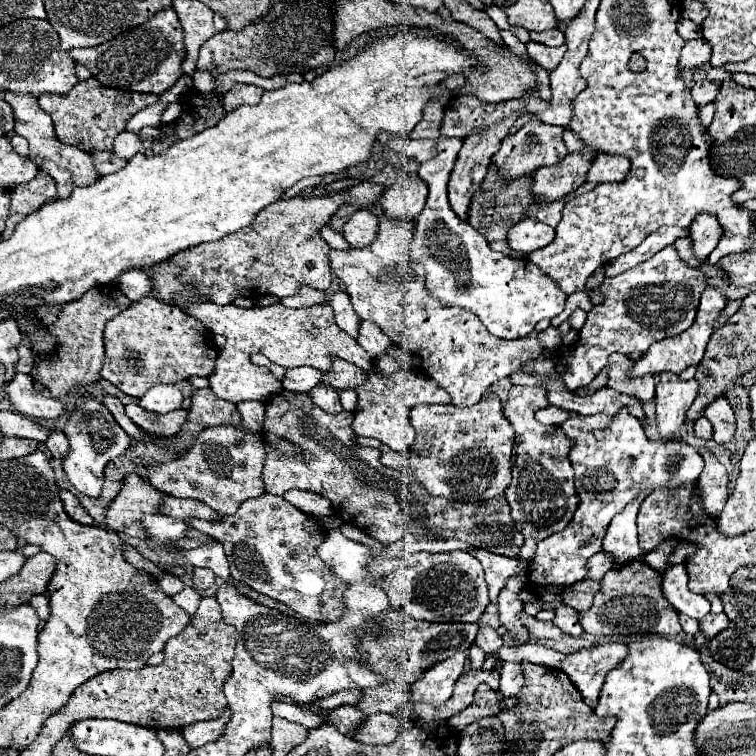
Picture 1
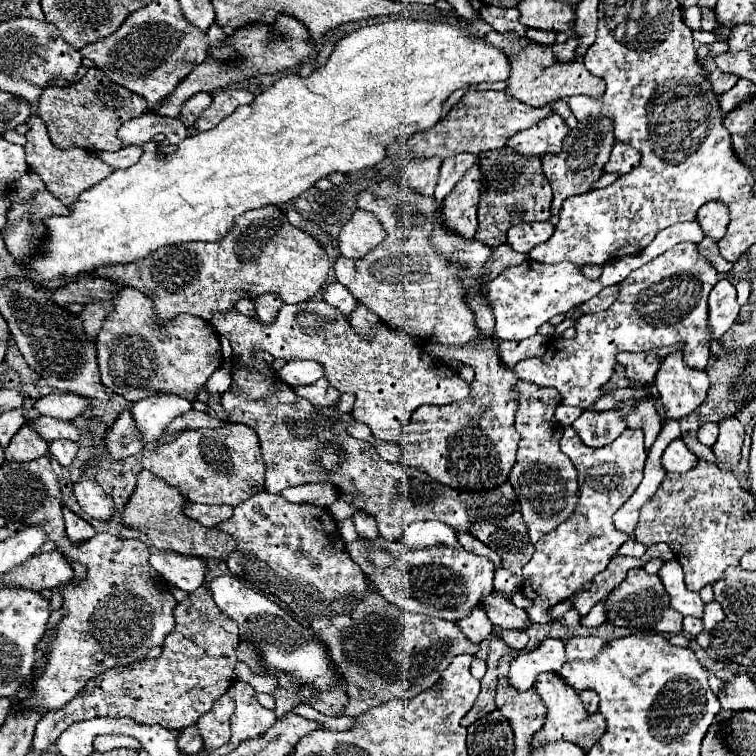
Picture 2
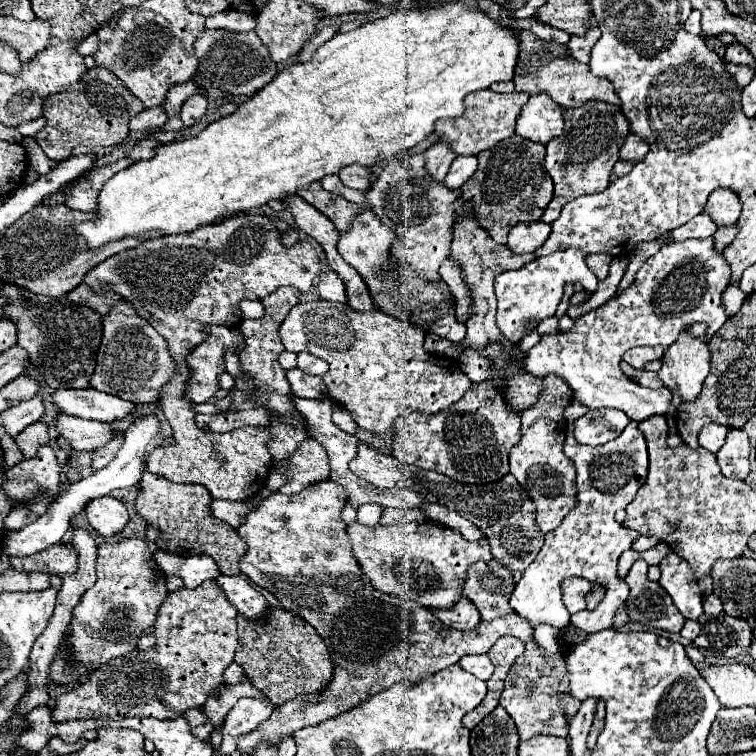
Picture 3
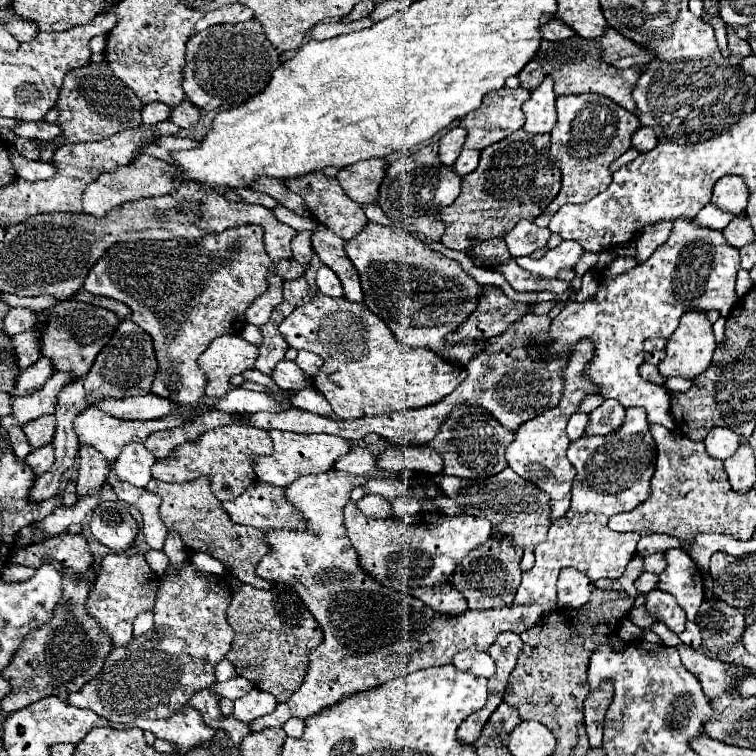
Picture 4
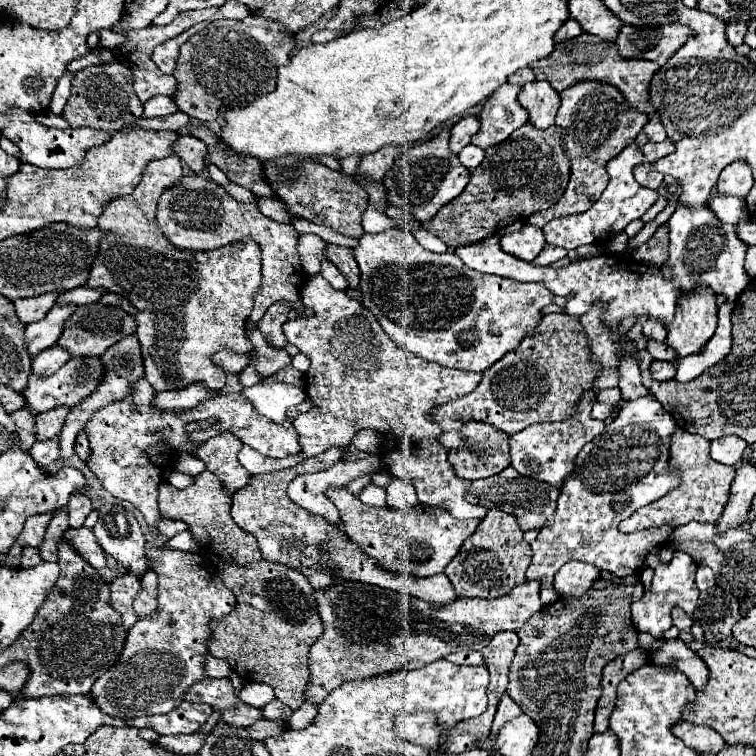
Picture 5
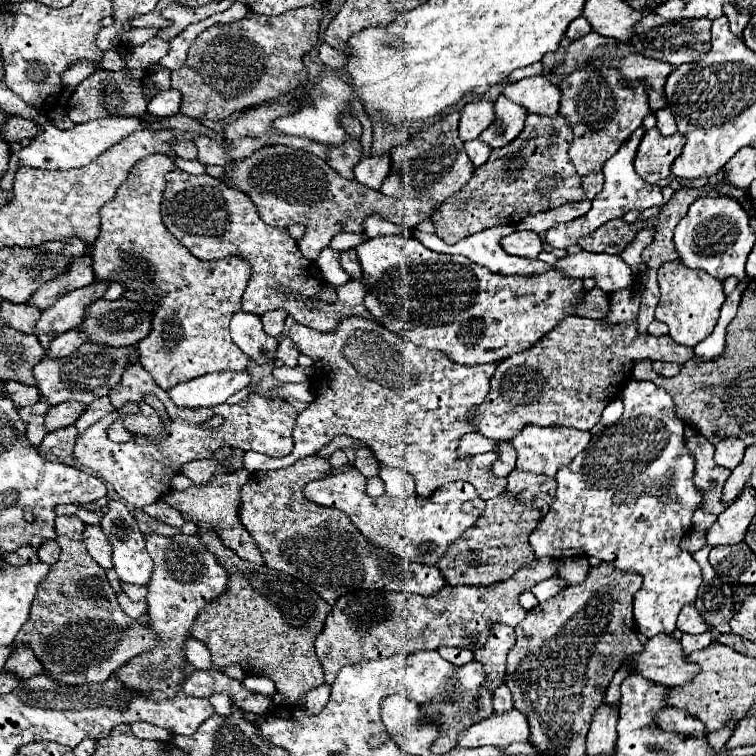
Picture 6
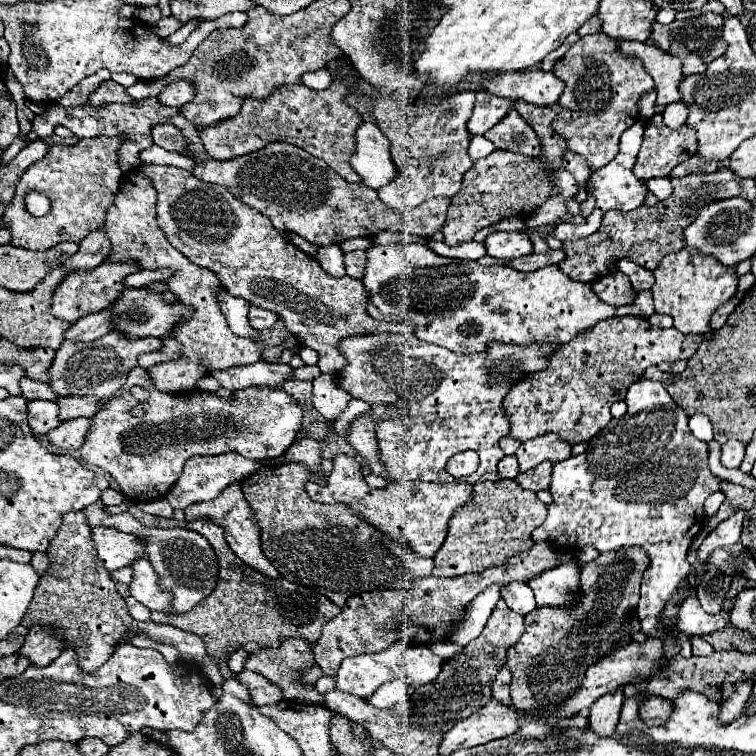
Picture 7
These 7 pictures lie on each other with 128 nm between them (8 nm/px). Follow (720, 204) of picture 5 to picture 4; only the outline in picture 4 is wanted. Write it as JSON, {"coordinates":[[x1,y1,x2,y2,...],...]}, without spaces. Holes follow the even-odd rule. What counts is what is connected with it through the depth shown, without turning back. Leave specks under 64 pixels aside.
{"coordinates":[[708,204,706,208,700,210,700,214,694,218,694,222,708,226,708,228,716,228,716,230,724,230,736,216,732,216,730,212,724,212,720,208,716,208,716,204]]}

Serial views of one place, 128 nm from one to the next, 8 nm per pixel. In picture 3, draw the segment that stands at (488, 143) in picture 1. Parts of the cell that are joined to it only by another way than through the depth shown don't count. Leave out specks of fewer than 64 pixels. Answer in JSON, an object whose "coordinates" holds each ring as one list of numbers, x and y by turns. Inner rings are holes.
{"coordinates":[[456,200,454,204,454,216,456,216,456,226,454,226,454,240,452,240,452,260,458,260,462,266,462,274,464,274,464,282,468,284,470,292,472,292,472,316,468,318,466,326,468,326,468,334,466,338,458,344,464,350,480,350,490,342,500,340,502,344,508,346,508,340,504,340,504,336,500,336,500,330,496,326,496,296,494,296,494,278,500,272,506,270,518,270,520,266,532,262,532,258,536,258,535,253,514,254,510,248,506,248,504,244,494,242,488,232,484,232,482,228,478,228,478,222,472,216,472,208,464,202,464,200],[492,382,472,384,468,392,438,414,414,412,402,420,392,454,404,464,446,474,456,482,488,484,508,474,508,452,520,440,520,418,512,414]]}

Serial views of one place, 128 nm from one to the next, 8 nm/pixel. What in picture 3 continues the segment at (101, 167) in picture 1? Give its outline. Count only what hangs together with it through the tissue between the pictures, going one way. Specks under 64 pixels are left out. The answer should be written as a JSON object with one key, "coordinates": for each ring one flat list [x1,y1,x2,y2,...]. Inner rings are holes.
{"coordinates":[[150,138,140,140,140,142,132,148,132,152,130,152,128,158,130,158,130,160,146,160,146,158,152,158,158,144,160,144,158,140,150,140]]}

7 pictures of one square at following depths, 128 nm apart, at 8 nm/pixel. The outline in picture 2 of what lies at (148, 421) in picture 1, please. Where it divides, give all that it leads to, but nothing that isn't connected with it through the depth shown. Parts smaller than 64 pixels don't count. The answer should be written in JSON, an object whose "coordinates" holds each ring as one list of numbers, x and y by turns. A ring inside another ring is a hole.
{"coordinates":[[124,410,118,416,118,420,114,422,114,426,108,430,104,438,104,446,106,446,106,452,112,456,112,460,124,460,142,450,142,440,138,436,130,410],[188,412,180,418,176,418,166,432,180,432,184,428,220,428,224,424,230,424,230,420,220,420,220,418,212,418,210,414,204,414,204,412]]}

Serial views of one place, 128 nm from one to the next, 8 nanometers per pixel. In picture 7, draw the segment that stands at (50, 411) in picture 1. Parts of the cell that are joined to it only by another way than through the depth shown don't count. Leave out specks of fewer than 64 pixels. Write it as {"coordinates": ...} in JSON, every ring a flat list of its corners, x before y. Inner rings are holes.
{"coordinates":[[248,364,240,368,228,368,228,370,216,370,214,378,228,390,240,390,248,386,280,386,292,378,294,368,290,364]]}

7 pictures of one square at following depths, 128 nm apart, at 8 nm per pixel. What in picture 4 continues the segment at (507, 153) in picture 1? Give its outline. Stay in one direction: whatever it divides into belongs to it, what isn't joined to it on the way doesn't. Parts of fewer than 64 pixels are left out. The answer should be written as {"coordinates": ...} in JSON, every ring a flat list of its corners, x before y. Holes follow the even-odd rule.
{"coordinates":[[544,78,544,82,530,92,530,98,522,104,526,114,524,130,530,134,544,134,550,132,556,124,556,94,552,90,552,80]]}

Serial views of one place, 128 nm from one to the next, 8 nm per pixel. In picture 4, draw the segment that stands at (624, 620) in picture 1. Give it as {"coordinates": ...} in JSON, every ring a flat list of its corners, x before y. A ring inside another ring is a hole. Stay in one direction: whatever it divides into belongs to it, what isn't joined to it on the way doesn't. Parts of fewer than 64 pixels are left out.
{"coordinates":[[658,552,658,554,650,554,644,558,644,570,646,572,654,572,654,574,662,574,664,568,666,568,666,556,664,552],[652,590,646,594,646,608,648,612,660,616,660,620,676,634,684,632,686,628,686,614,676,604,676,598,672,594,664,594,662,590]]}

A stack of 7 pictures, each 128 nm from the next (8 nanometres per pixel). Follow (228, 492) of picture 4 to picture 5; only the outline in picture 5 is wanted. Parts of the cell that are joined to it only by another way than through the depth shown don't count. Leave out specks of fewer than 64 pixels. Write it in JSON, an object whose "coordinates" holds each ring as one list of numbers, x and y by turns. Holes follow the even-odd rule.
{"coordinates":[[222,432,220,436,210,438,200,450,196,450,196,456,230,492,236,492,250,482,250,472,236,458,240,448,242,444,232,432],[174,470,174,472,170,474,168,482,170,482,172,486,176,486,176,488,188,488,188,486,194,482,194,478,192,478,192,476,186,476,186,474,180,474,180,472]]}

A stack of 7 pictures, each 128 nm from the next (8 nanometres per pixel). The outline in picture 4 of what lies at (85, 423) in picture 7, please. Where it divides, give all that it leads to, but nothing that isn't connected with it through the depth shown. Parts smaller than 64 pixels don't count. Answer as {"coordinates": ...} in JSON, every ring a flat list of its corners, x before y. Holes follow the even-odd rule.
{"coordinates":[[46,444,46,446,38,448,38,450,32,450,26,460,28,460,28,466,36,472,36,476,48,472,50,466,54,464,54,448,52,448,52,444]]}

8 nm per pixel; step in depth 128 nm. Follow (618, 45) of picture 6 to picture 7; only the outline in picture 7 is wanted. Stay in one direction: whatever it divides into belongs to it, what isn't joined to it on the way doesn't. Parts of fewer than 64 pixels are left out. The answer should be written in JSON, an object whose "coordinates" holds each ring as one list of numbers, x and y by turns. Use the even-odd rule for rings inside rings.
{"coordinates":[[620,42,620,50,628,56,636,56,644,62,646,72,654,78,656,90,658,90,658,106,668,106,672,102,680,100,680,80,682,74,682,60,678,56,672,56,654,44,644,42]]}

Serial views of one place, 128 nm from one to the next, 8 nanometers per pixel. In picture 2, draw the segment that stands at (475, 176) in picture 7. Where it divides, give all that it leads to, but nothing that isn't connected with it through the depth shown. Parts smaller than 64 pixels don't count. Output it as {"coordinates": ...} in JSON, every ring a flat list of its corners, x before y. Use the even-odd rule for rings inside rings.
{"coordinates":[[512,148,484,152,478,156,480,168,486,170,486,188,480,192,478,206,478,232,476,238,486,246,500,246,506,242,506,232,522,222,550,220,552,188,542,172,538,156,516,156]]}

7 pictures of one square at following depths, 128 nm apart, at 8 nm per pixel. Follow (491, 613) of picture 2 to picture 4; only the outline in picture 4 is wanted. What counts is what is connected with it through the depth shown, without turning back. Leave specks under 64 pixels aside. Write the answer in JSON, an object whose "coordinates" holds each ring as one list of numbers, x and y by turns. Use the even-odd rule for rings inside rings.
{"coordinates":[[492,528,490,538,480,548,474,548,464,560,460,562,460,568,452,574,452,584,462,592,462,596,468,602,468,608,472,610,484,610,484,608,498,608,502,604,512,604,514,594,520,586,520,560,522,550,514,548,508,540,500,540,496,528]]}

